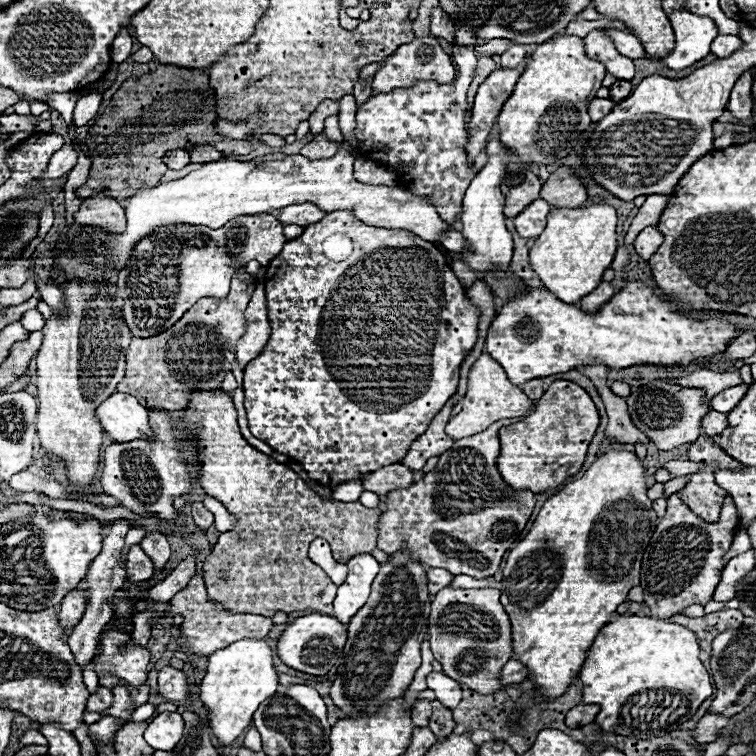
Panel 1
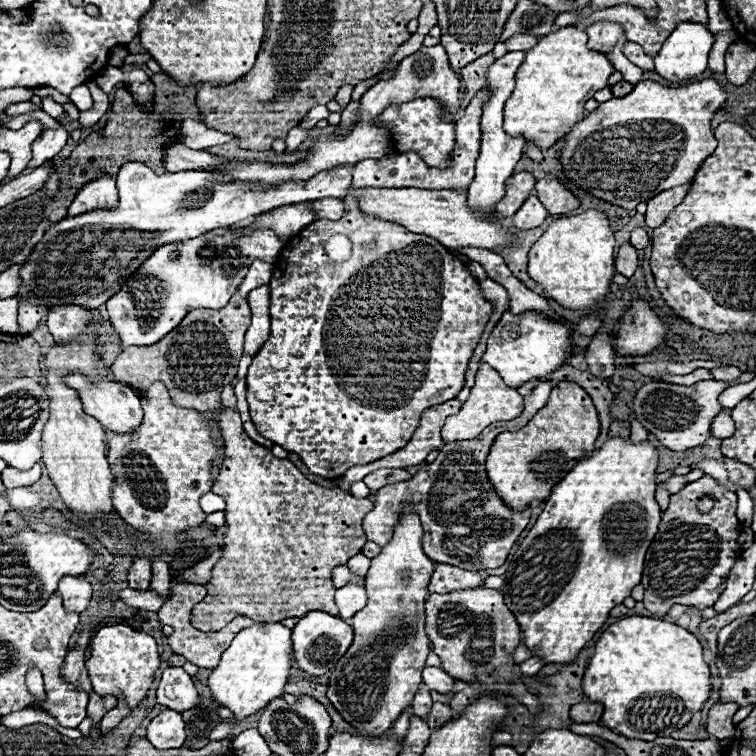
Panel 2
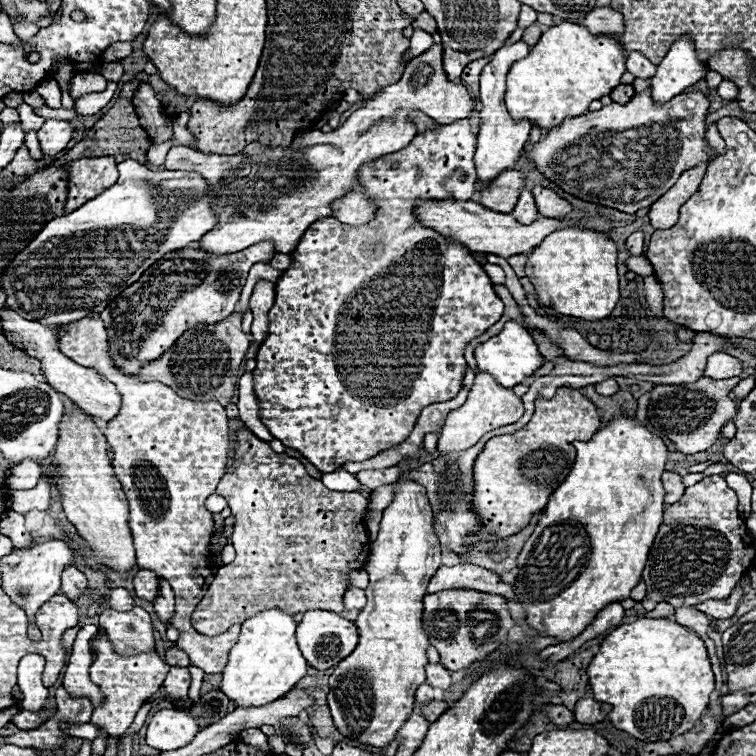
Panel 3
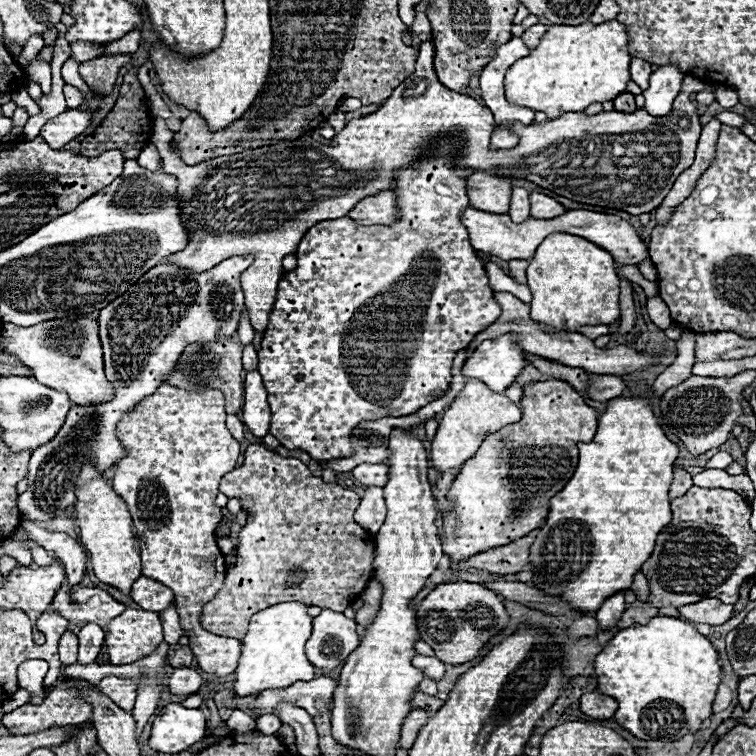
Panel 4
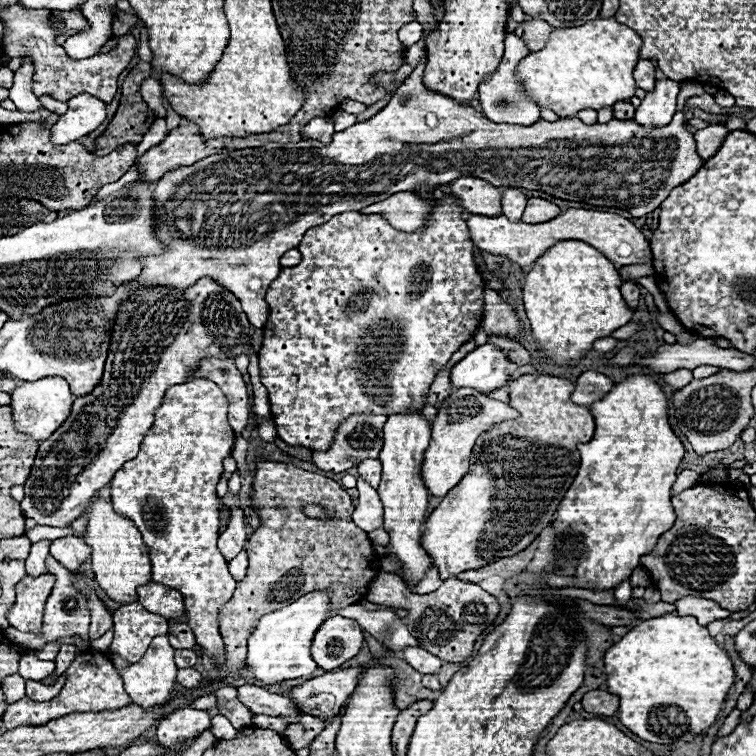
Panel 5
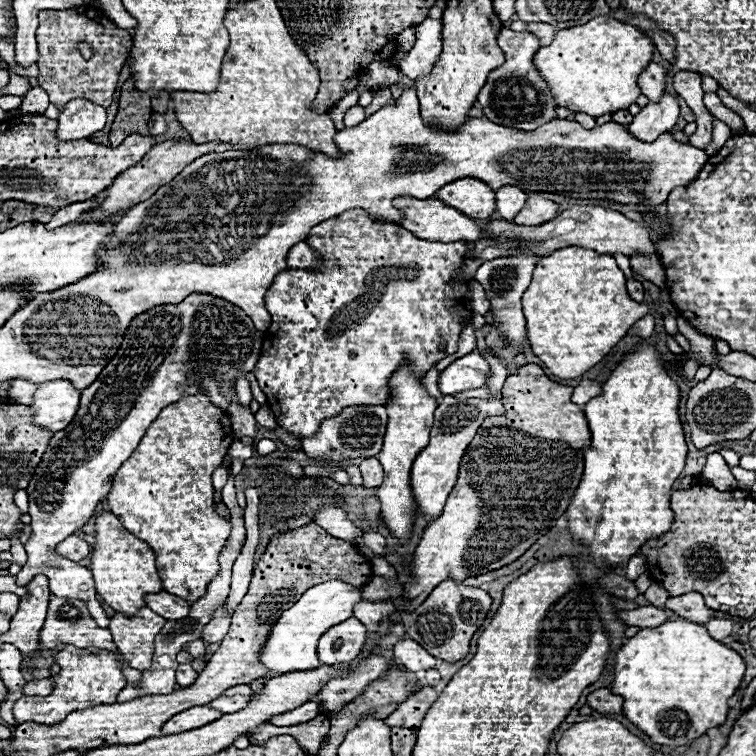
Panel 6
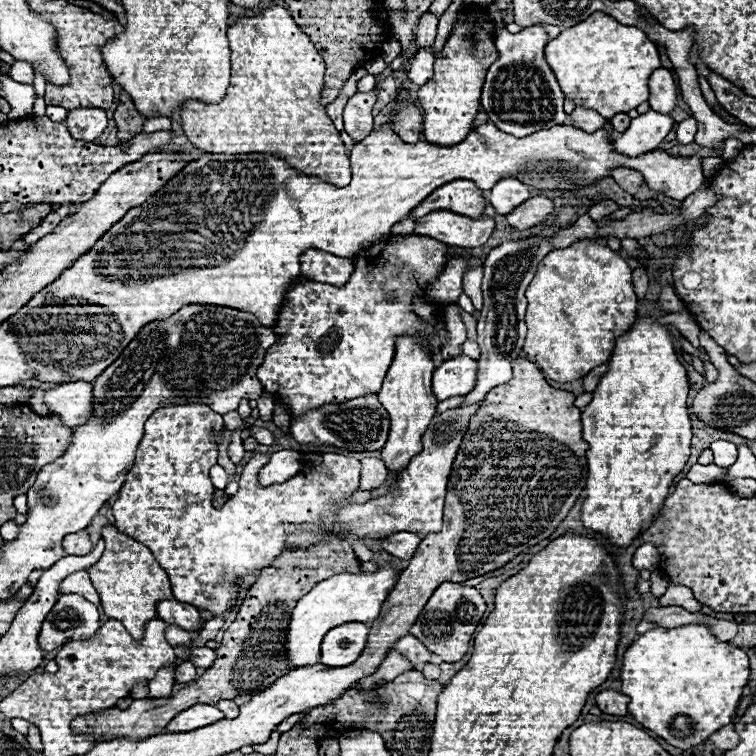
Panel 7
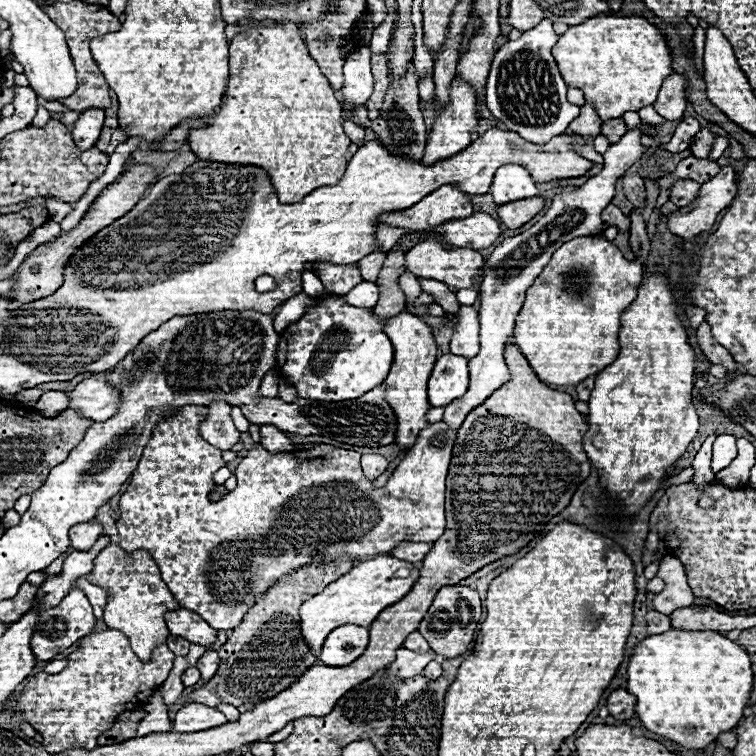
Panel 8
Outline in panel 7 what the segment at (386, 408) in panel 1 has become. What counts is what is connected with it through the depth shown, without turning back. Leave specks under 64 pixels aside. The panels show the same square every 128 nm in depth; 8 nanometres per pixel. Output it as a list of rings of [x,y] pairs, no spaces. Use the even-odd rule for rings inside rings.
[[[418,234],[386,236],[354,256],[354,272],[350,280],[340,288],[312,282],[308,278],[294,280],[294,284],[290,284],[290,288],[284,294],[276,324],[272,328],[276,342],[266,352],[266,358],[258,368],[258,380],[262,382],[264,390],[270,392],[276,400],[280,400],[284,406],[288,406],[290,418],[300,418],[308,410],[316,410],[322,404],[340,404],[360,396],[376,394],[390,368],[398,336],[420,336],[422,338],[420,344],[422,348],[426,348],[428,356],[432,356],[436,350],[442,350],[448,340],[446,324],[442,320],[442,308],[446,304],[430,302],[424,296],[428,288],[444,272],[446,262],[450,258],[452,258],[450,246],[440,244],[434,238]],[[414,298],[420,298],[436,306],[432,324],[422,320],[420,316],[414,316],[412,310]]]

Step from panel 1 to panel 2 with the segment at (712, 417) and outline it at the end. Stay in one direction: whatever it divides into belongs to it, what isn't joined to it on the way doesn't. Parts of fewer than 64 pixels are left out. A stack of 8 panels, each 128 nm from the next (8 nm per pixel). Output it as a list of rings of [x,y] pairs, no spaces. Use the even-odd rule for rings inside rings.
[[[720,412],[720,414],[712,420],[710,434],[712,434],[714,438],[720,438],[720,440],[730,438],[730,436],[734,434],[734,422],[732,422],[732,418],[730,418],[726,412]]]

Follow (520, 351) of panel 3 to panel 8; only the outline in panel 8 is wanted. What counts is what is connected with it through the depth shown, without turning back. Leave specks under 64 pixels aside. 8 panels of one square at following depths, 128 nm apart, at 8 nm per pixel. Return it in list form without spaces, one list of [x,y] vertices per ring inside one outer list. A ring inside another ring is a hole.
[[[444,354],[428,380],[428,400],[432,406],[446,406],[468,390],[468,358]]]

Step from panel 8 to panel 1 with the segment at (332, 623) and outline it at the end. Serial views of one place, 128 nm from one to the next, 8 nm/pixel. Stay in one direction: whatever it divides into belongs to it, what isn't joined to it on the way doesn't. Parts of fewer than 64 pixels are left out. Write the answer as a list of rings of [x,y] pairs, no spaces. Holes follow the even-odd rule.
[[[236,640],[208,658],[208,670],[200,684],[200,700],[208,710],[210,728],[220,746],[230,746],[244,732],[244,728],[250,726],[258,704],[274,696],[276,686],[278,676],[272,664],[272,648],[264,640]]]

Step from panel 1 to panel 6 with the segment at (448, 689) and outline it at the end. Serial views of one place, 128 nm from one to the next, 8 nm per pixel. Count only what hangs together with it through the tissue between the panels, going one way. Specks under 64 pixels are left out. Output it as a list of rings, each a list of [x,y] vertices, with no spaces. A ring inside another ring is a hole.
[[[404,638],[394,646],[394,658],[404,664],[406,668],[410,668],[412,672],[426,672],[430,668],[436,668],[442,660],[434,658],[432,654],[428,654],[420,644],[416,644],[412,638]]]

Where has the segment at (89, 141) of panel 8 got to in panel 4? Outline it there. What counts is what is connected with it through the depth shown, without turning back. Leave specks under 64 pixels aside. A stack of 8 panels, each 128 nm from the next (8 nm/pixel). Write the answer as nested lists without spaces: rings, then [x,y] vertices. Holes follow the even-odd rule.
[[[70,56],[70,58],[64,62],[64,66],[62,66],[62,78],[64,78],[66,84],[76,86],[76,88],[80,88],[82,92],[86,92],[86,98],[84,98],[84,100],[92,100],[92,98],[94,98],[94,94],[88,94],[88,84],[86,84],[86,82],[80,78],[80,74],[78,74],[78,62],[74,60],[74,56]],[[66,110],[64,114],[58,114],[56,118],[48,120],[40,136],[48,142],[52,150],[62,150],[68,142],[72,142],[76,136],[80,136],[86,126],[90,124],[92,112],[80,112],[80,110]]]

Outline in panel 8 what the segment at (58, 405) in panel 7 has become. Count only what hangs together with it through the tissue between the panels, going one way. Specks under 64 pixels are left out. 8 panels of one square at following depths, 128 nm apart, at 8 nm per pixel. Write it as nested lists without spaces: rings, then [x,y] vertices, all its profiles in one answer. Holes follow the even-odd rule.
[[[84,378],[68,392],[68,408],[74,408],[82,418],[102,422],[108,420],[120,404],[120,392],[98,378]]]

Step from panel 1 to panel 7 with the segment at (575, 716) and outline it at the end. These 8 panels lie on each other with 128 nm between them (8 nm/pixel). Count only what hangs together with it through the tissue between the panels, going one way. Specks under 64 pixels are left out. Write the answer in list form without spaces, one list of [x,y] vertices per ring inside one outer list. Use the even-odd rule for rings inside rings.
[[[602,690],[596,694],[596,706],[604,712],[604,714],[614,714],[614,716],[626,716],[630,698],[616,692],[616,690]]]

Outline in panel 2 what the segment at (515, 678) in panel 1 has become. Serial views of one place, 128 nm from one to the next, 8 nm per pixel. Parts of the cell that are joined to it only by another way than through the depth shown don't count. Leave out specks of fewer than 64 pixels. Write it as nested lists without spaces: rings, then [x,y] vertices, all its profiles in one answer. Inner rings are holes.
[[[530,658],[526,662],[520,662],[518,670],[520,670],[522,676],[534,676],[542,666],[544,666],[544,662],[540,658]]]

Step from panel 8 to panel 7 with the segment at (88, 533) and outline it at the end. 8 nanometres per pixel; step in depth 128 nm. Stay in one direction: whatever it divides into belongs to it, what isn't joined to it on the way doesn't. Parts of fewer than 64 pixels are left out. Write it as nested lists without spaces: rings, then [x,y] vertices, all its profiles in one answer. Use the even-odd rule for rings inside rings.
[[[86,530],[82,532],[74,532],[74,534],[68,534],[64,540],[62,540],[62,546],[68,554],[72,556],[82,556],[82,554],[88,554],[92,550],[92,542],[90,542],[90,536]]]

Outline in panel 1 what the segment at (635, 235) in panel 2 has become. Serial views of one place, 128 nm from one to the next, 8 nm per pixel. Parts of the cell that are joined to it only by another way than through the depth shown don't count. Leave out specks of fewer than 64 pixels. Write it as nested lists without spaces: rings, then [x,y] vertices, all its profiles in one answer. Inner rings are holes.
[[[646,226],[646,228],[638,234],[638,238],[636,238],[636,242],[634,242],[634,248],[636,248],[636,252],[638,252],[644,260],[650,260],[650,256],[658,250],[658,246],[662,244],[662,240],[664,240],[664,236],[660,234],[658,226]]]

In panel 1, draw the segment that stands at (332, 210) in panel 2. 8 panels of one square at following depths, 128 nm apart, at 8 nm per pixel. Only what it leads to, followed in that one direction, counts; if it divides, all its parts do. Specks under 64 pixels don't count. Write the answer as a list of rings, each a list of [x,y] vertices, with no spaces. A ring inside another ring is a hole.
[[[292,204],[286,208],[278,208],[278,220],[284,224],[298,224],[298,226],[310,226],[326,216],[318,206],[314,204]]]

